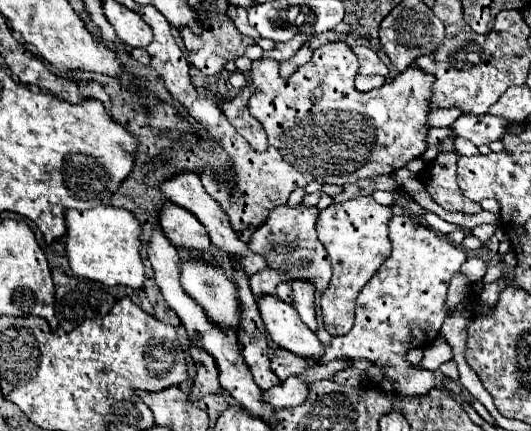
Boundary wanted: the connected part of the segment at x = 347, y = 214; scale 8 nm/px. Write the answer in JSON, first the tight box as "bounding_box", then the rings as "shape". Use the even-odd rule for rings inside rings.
{"bounding_box":[318,197,392,333],"shape":[[[358,197],[346,203],[334,203],[320,211],[318,239],[326,247],[332,259],[332,281],[322,295],[324,327],[330,333],[330,317],[352,317],[360,289],[372,279],[378,267],[390,257],[392,245],[388,237],[388,223],[392,219],[392,207],[376,203],[372,197]]]}

